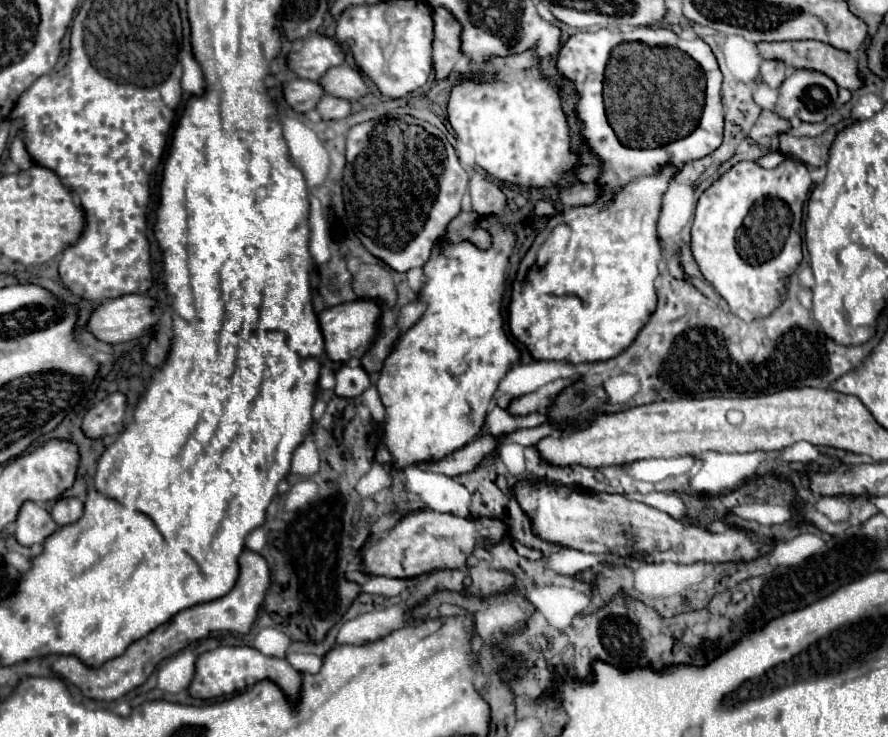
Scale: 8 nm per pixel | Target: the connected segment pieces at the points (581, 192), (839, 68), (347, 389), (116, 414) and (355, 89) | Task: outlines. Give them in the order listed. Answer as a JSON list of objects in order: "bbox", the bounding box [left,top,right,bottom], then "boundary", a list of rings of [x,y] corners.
[{"bbox":[562,182,602,206],"boundary":[[[578,182],[562,192],[562,202],[564,206],[588,206],[594,204],[600,196],[602,196],[602,186],[598,182],[590,184]]]},{"bbox":[758,40,864,92],"boundary":[[[800,40],[800,42],[760,42],[758,44],[760,54],[766,60],[784,60],[786,66],[792,68],[810,68],[810,70],[818,70],[824,72],[826,76],[830,76],[838,86],[848,88],[850,92],[858,90],[864,86],[862,78],[860,78],[860,70],[858,70],[858,62],[856,58],[852,58],[850,54],[846,54],[844,50],[834,50],[834,46],[818,42],[818,40]]]},{"bbox":[334,366,370,398],"boundary":[[[342,366],[336,372],[336,388],[334,388],[334,392],[338,396],[344,396],[344,398],[360,396],[366,390],[366,386],[370,386],[370,376],[362,366],[358,366],[358,368]]]},{"bbox":[82,392,126,438],"boundary":[[[112,392],[84,414],[82,430],[90,438],[118,434],[124,428],[124,412],[126,396],[122,392]]]},{"bbox":[320,66,370,100],"boundary":[[[334,66],[330,68],[320,84],[324,86],[324,90],[332,96],[344,98],[344,100],[360,100],[364,96],[370,94],[370,88],[364,80],[364,74],[358,68],[352,66]]]}]

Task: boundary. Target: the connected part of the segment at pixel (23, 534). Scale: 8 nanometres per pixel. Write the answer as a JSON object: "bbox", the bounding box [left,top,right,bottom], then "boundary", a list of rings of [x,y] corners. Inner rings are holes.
{"bbox":[16,502,58,546],"boundary":[[[24,502],[18,518],[16,518],[16,540],[22,546],[42,544],[52,532],[58,530],[58,524],[52,520],[52,516],[36,502]]]}

